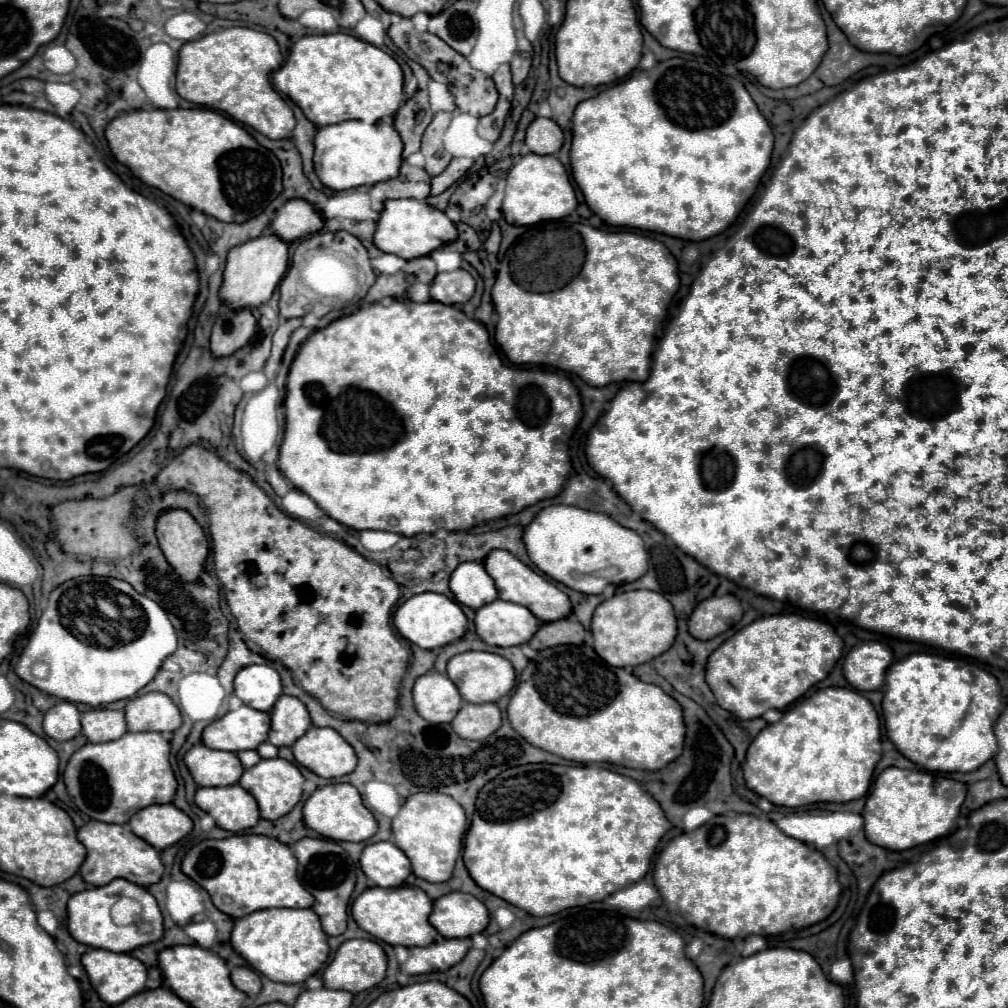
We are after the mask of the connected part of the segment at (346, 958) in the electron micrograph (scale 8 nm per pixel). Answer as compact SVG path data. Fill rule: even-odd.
M346 940L324 970L324 986L358 994L380 984L388 958L374 940Z

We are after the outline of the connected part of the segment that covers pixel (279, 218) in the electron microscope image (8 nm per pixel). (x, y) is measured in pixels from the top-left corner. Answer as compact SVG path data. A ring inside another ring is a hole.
M288 200L272 220L272 230L286 242L294 242L306 238L308 234L316 234L324 228L322 214L308 200Z

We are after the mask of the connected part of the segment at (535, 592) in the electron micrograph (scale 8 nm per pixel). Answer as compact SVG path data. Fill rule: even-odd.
M496 550L490 552L484 560L484 568L486 572L494 578L496 588L498 588L498 598L526 606L536 618L540 618L542 622L552 622L552 620L562 620L564 616L568 616L572 612L572 604L570 598L558 590L552 582L548 582L544 576L536 574L530 566L526 566L524 562L520 562L516 556L512 556L508 550Z

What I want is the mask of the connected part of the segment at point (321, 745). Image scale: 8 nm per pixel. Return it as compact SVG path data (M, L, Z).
M310 728L292 746L298 764L322 778L340 778L354 772L358 758L354 748L334 728Z

